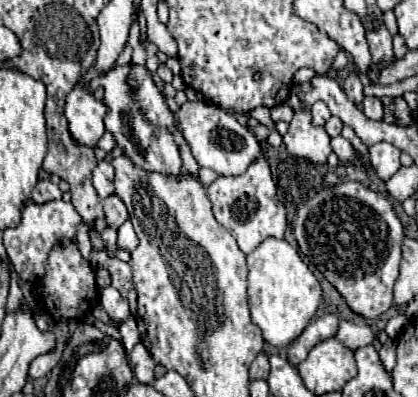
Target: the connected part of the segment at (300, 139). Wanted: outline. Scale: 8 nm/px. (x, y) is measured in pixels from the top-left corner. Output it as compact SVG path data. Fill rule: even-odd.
M296 92L290 94L286 104L294 110L294 118L288 124L288 132L284 134L284 146L294 156L306 158L314 164L324 164L328 154L332 152L330 136L322 126L312 124L310 108L306 108Z

